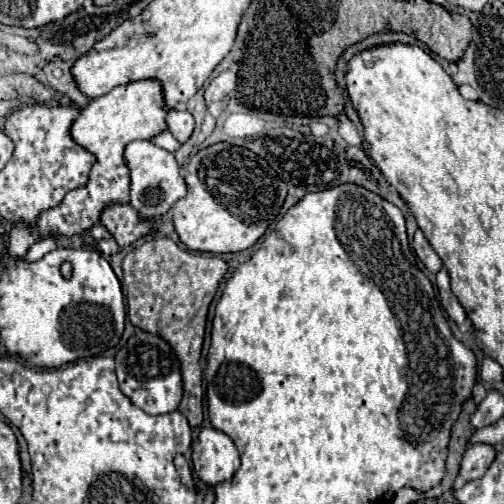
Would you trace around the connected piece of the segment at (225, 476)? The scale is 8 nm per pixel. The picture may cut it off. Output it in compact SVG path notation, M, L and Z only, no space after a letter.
M206 426L192 444L194 476L208 486L222 484L234 476L240 466L240 456L234 442L220 430Z

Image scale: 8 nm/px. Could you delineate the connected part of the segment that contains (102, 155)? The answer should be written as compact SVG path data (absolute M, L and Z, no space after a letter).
M140 80L124 86L116 86L102 98L92 100L80 110L78 120L70 128L72 140L86 148L94 158L94 168L90 170L90 180L82 188L70 190L62 204L38 214L34 224L18 220L10 230L8 256L22 260L28 248L48 236L74 236L92 228L100 212L116 202L128 202L128 166L124 160L124 148L132 140L150 140L154 134L166 130L166 110L162 102L162 90L156 80Z

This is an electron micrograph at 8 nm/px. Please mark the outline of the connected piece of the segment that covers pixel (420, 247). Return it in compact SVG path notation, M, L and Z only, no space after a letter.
M416 230L414 234L414 240L412 240L412 248L416 252L416 256L424 262L424 266L430 270L430 272L438 272L442 268L442 260L438 258L438 254L432 250L432 246L428 244L428 240L424 238L424 234L420 230Z

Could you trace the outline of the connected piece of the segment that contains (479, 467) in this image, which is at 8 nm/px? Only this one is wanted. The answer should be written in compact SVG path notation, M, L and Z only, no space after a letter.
M474 444L466 450L462 458L462 468L460 468L460 478L470 482L476 478L482 478L490 464L496 460L498 450L492 444Z

